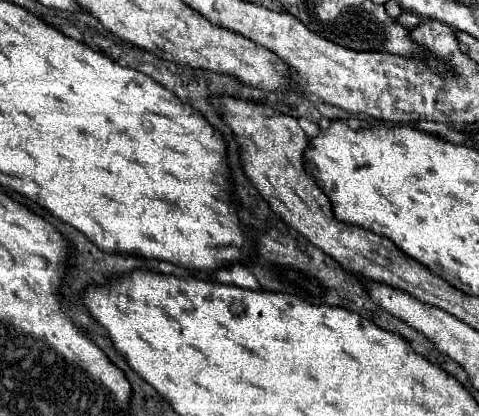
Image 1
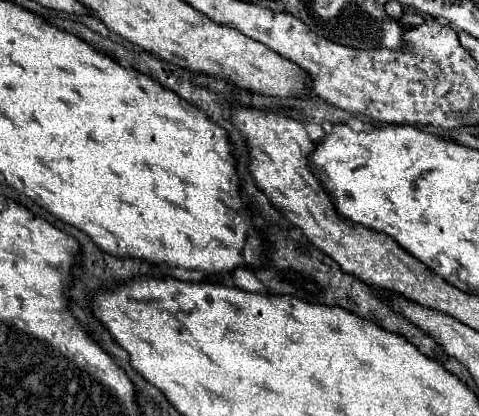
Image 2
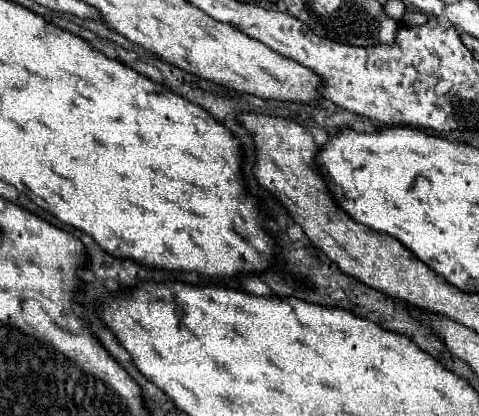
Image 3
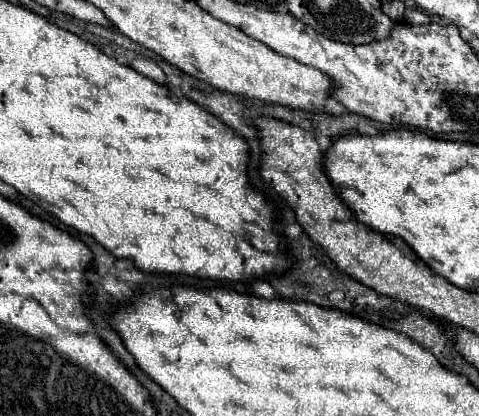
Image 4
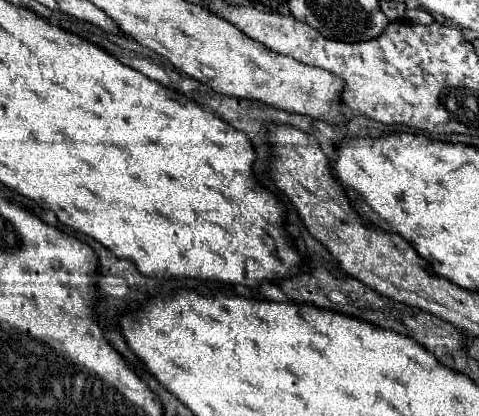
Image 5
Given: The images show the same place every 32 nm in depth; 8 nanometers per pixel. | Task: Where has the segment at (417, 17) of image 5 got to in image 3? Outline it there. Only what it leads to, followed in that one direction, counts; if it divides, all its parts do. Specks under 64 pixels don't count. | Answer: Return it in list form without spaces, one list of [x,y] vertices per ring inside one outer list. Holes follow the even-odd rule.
[[[406,10],[404,16],[402,16],[402,24],[404,26],[416,26],[416,24],[424,24],[424,22],[428,22],[428,18],[422,12],[410,12],[410,10]]]

